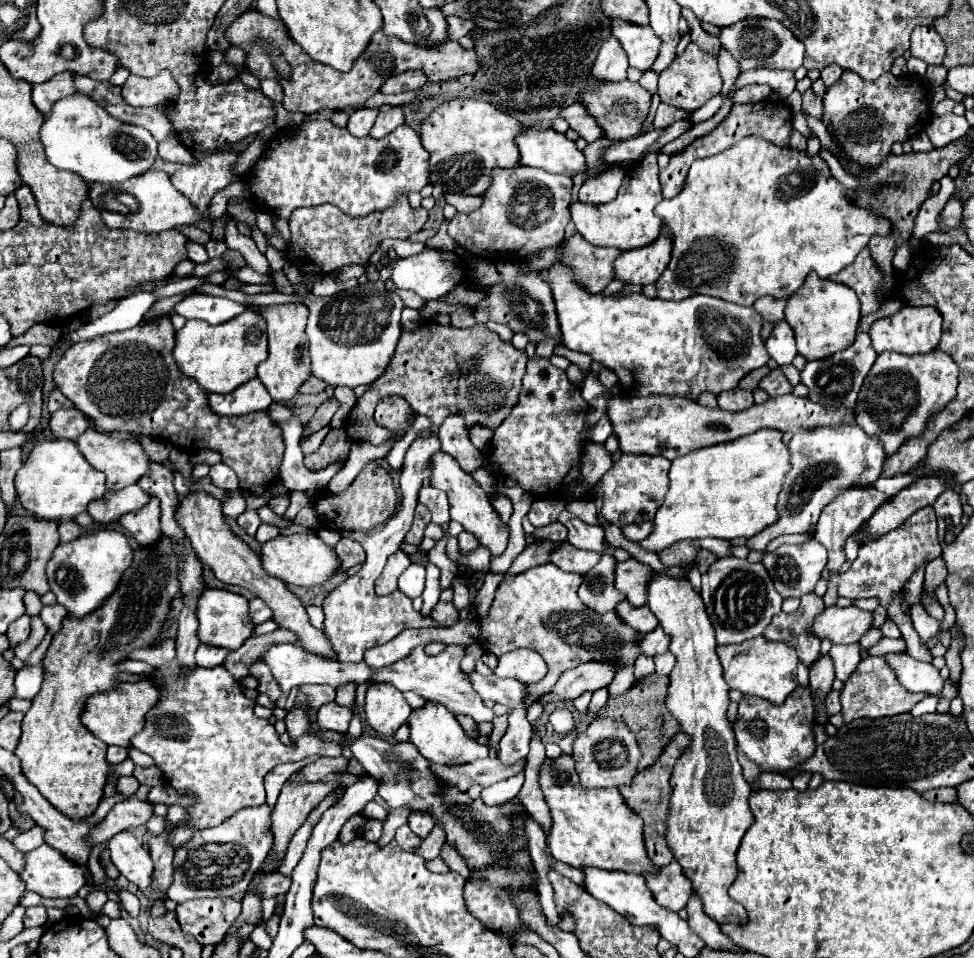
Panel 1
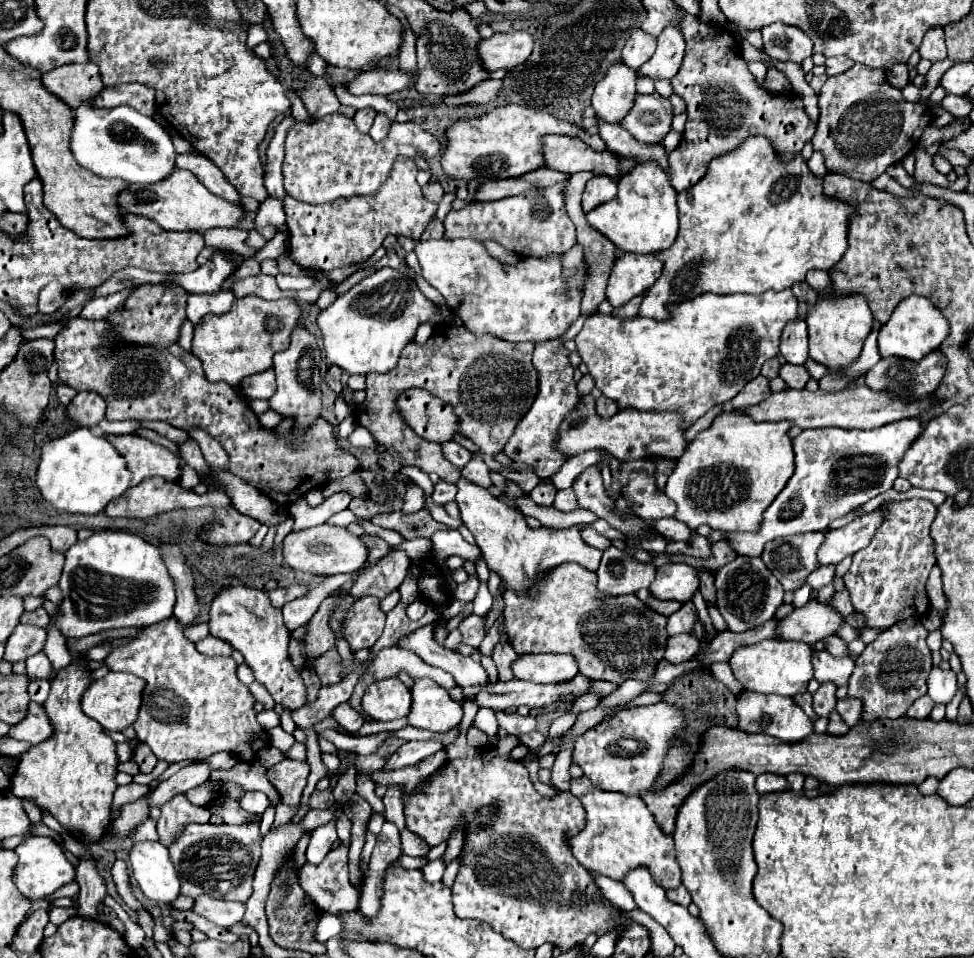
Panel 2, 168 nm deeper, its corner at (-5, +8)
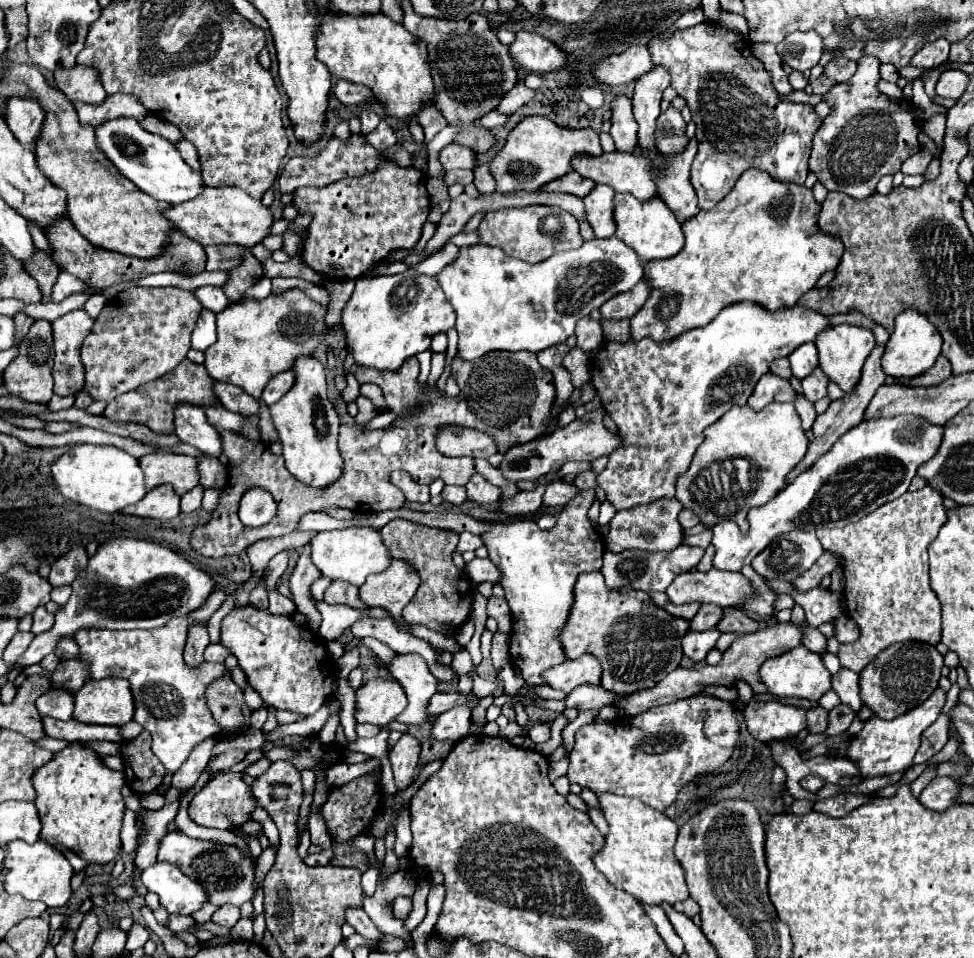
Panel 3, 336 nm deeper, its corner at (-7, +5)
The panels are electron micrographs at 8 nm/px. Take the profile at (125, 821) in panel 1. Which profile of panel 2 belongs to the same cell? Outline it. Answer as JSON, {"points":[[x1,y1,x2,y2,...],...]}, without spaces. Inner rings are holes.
{"points":[[190,764,176,772,172,778,160,782,148,796,148,808,160,808,170,800,170,796,178,796,178,792,186,792,190,788,196,788,198,784,206,782,210,776,210,768,206,764]]}

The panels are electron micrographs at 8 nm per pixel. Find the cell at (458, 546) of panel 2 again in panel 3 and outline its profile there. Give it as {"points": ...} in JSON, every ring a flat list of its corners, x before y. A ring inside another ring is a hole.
{"points":[[474,559,474,561,470,561,468,569,466,569,466,575,474,583,490,581,492,585,496,585,500,581,500,569,490,559]]}

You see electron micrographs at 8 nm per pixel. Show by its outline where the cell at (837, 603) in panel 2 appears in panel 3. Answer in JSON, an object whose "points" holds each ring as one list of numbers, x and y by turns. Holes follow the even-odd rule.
{"points":[[766,579,769,587,777,594,790,594,798,605,806,611,810,627,818,627,836,619,842,613,842,595,824,587,800,593,792,584,782,579]]}

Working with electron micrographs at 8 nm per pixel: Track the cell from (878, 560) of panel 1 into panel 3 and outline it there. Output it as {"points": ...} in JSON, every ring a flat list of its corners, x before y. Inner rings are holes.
{"points":[[926,485,918,491,908,491,896,501,878,507,858,523,842,529,820,529,816,531,822,547,826,551,836,551,844,559,844,601,848,615,856,621,860,637,854,643,840,643,838,659,842,667,860,673,880,651,888,649,892,643,920,641,928,645,940,643,940,603,930,587,928,577,928,545,936,539,940,527,946,523,948,509,944,507,944,497,940,491]]}

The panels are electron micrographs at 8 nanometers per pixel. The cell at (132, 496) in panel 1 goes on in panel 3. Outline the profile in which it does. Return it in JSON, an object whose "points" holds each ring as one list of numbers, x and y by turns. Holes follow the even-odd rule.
{"points":[[160,485,152,491,148,491,142,501,138,501,122,511,128,515,168,521,180,513,180,497,176,495,176,491,172,491,172,487]]}

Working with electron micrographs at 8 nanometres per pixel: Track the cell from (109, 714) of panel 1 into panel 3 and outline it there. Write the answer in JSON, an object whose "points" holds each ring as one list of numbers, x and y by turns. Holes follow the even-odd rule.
{"points":[[106,677,100,681,88,679,80,691,74,693,72,717,92,725,122,727,132,721,134,699,126,679]]}

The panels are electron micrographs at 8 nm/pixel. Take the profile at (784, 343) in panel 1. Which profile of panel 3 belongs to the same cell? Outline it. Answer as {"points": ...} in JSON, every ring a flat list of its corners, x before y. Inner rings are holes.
{"points":[[814,343,800,345,790,355,790,363,792,363,792,377,796,377,796,379,802,381,806,375,810,375,818,367,818,351,816,351,816,345]]}

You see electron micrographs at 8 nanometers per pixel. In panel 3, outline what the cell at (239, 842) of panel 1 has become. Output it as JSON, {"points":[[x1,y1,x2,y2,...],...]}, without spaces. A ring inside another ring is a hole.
{"points":[[172,831,164,837,164,841,158,849,158,859,176,865,180,871,184,871,184,875,202,883,206,887,206,891,210,893,210,903,214,903,214,905,232,903,232,905,240,907,242,903,252,899,254,865,234,845,226,845,226,843,218,843,218,841,200,841,200,839,192,839,192,837,184,835,184,833]]}

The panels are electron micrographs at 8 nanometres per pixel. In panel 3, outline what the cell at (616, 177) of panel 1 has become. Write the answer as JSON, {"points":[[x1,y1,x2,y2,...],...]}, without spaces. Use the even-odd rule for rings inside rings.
{"points":[[596,185,592,195,584,197,586,217,596,237,614,235,614,191,608,185]]}

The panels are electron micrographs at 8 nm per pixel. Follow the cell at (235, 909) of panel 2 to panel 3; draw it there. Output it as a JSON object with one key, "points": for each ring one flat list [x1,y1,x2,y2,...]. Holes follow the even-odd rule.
{"points":[[222,905,222,907,212,915,212,923,224,925,224,927,234,927,238,919,240,919,240,909,238,909,238,907,232,907,232,905]]}

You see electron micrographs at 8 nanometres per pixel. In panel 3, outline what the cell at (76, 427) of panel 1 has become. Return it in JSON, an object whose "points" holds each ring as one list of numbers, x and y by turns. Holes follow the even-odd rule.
{"points":[[136,287,108,299,104,309,96,317,90,335,80,347,82,363,86,369,86,391,92,395,92,399,110,403,118,395,128,393,172,371,180,361,186,359,186,353,190,351,190,333,200,311,202,305,194,297,194,293,178,287]]}

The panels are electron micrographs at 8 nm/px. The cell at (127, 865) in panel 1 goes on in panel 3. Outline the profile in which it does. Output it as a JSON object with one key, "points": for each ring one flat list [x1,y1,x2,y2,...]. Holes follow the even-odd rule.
{"points":[[158,861,150,865,142,871,140,879,148,891,154,891,160,897,160,905,168,913,192,915,208,903,208,891,170,863]]}

